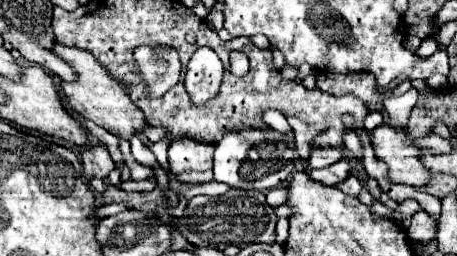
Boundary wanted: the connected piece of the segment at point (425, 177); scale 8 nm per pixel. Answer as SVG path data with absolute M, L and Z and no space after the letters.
M389 125L367 131L375 157L389 165L389 181L405 185L429 183L431 171L419 161L419 149Z

